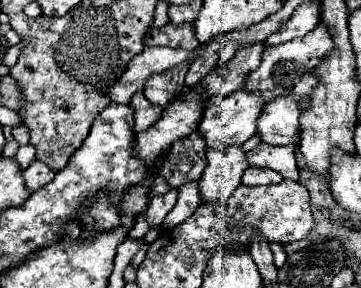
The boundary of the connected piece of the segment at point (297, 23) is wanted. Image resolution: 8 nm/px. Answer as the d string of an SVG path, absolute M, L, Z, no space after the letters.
M311 2L311 6L299 6L299 10L295 10L295 14L283 26L283 30L267 38L267 46L275 46L275 44L289 42L293 38L301 38L309 34L317 24L319 24L319 2Z

